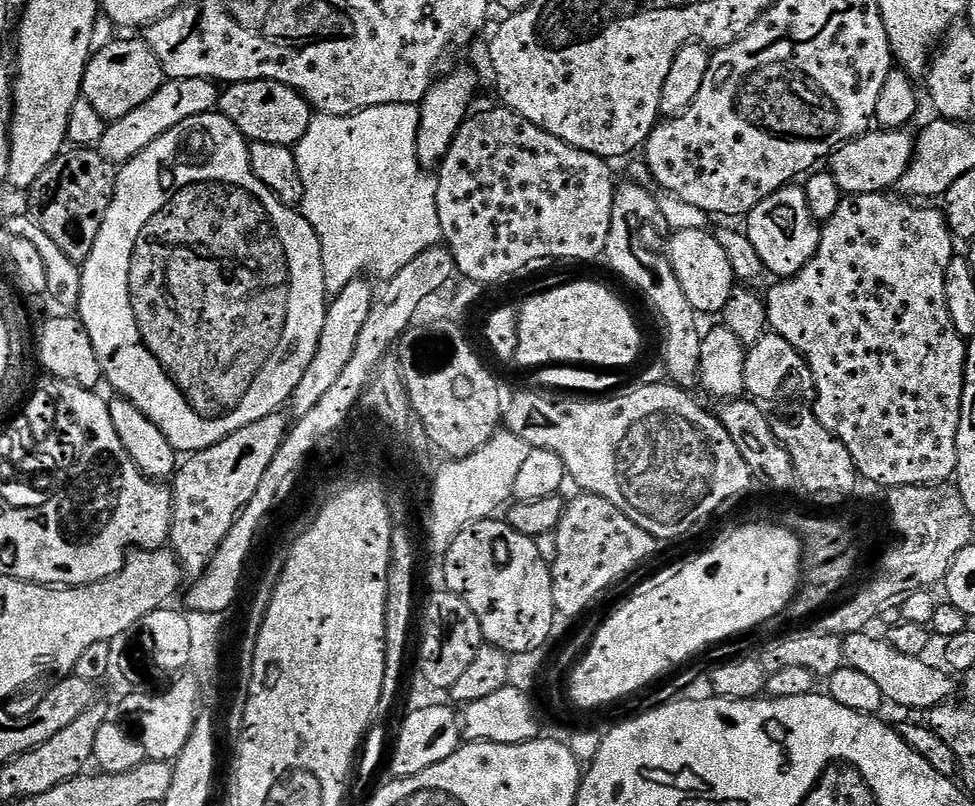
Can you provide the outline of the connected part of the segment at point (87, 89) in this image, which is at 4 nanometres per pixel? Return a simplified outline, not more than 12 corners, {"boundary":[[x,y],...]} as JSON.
{"boundary":[[143,38],[93,51],[80,90],[105,122],[154,98],[162,62]]}

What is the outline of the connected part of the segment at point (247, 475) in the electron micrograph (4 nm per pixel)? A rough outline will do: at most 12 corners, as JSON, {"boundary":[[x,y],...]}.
{"boundary":[[280,412],[191,453],[170,547],[204,573],[286,443]]}

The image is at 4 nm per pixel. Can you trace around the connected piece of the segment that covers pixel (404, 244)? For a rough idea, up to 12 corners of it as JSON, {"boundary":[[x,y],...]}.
{"boundary":[[420,110],[313,115],[294,146],[329,293],[435,235]]}

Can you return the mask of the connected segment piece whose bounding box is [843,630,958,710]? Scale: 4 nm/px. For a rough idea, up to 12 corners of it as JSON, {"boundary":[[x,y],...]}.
{"boundary":[[865,630],[843,637],[844,662],[885,699],[931,710],[958,684],[943,667]]}

